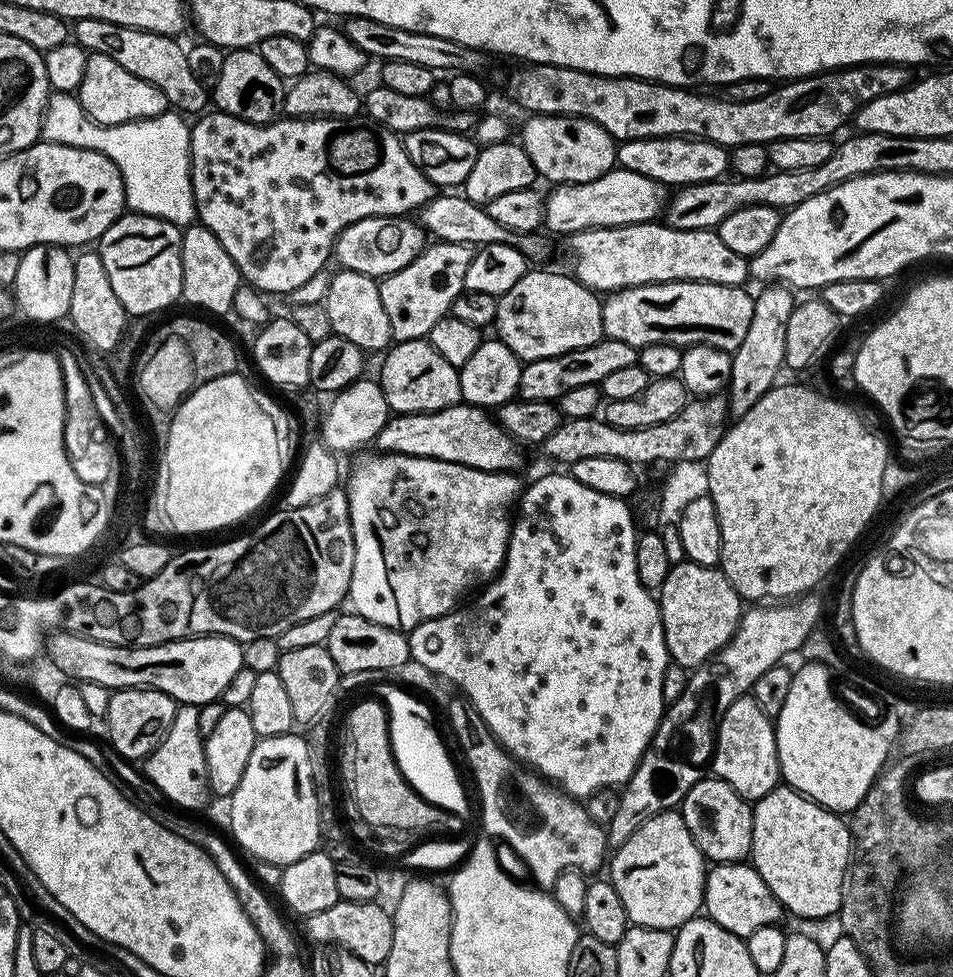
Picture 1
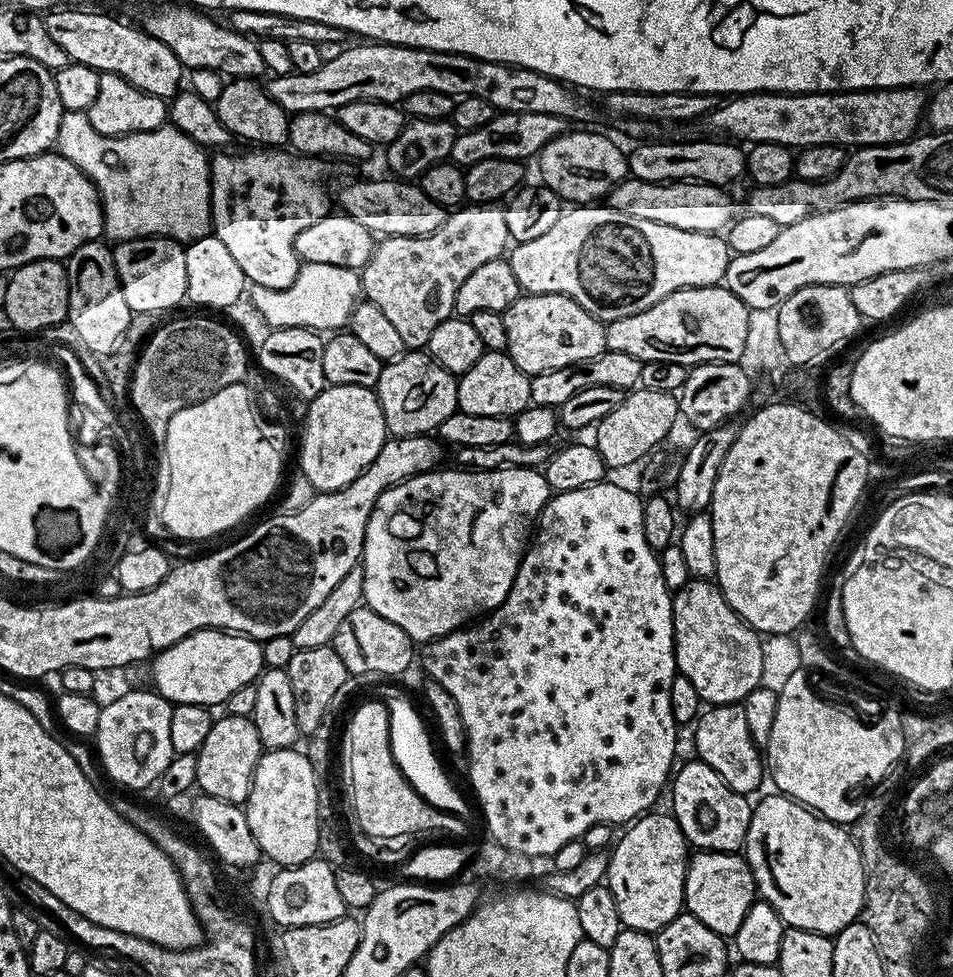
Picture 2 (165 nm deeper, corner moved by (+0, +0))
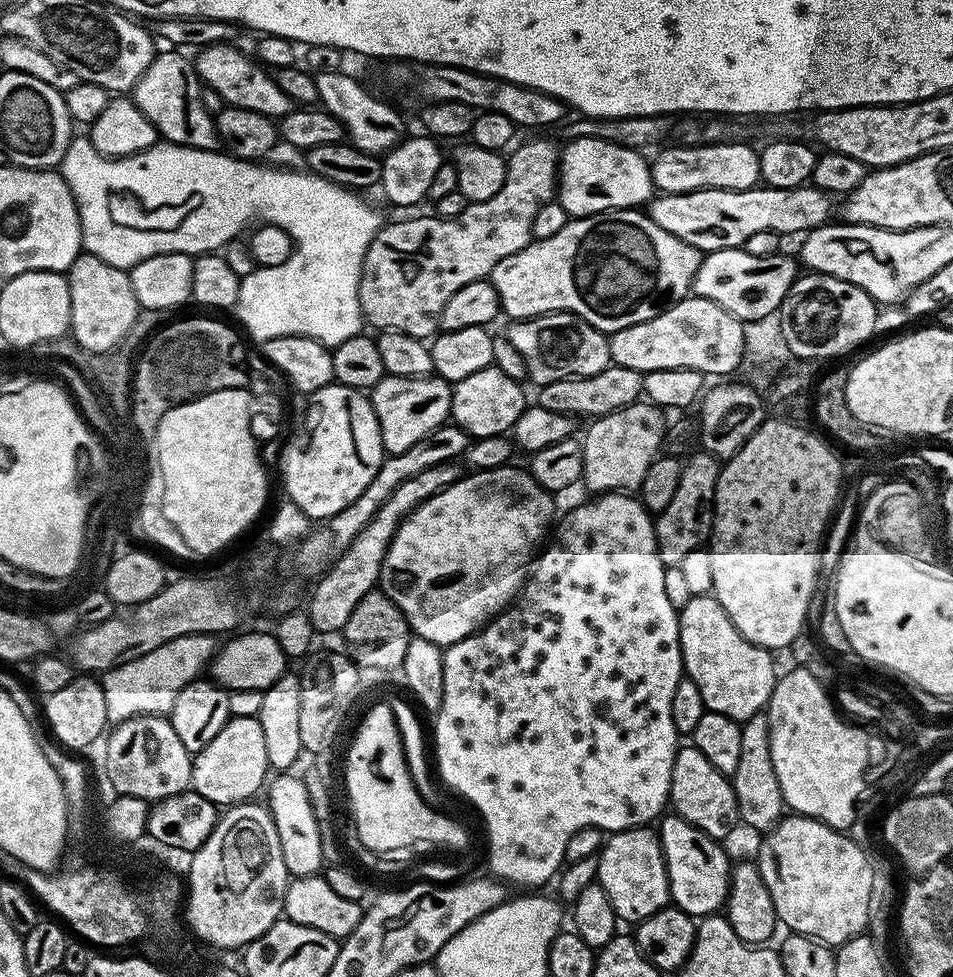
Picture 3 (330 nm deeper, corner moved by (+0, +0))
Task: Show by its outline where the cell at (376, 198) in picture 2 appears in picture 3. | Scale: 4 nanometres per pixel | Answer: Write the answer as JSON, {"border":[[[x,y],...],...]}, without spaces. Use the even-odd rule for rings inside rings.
{"border":[[[180,50],[161,51],[150,62],[146,74],[138,78],[134,89],[134,99],[138,110],[150,118],[157,133],[167,143],[184,144],[207,152],[221,147],[220,135],[216,133],[216,121],[202,106],[200,77],[196,75],[193,61],[183,56]]]}

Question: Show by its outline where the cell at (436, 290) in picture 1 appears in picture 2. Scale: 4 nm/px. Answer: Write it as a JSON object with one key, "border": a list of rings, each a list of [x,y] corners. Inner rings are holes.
{"border":[[[473,203],[464,207],[457,207],[453,211],[457,212],[453,216],[451,213],[434,234],[383,237],[360,272],[363,299],[382,310],[382,315],[402,337],[405,349],[427,349],[430,334],[453,315],[462,282],[478,266],[501,259],[509,247],[503,207]]]}

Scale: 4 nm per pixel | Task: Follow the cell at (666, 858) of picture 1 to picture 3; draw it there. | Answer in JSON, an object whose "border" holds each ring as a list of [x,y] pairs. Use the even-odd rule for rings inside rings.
{"border":[[[651,827],[625,828],[623,832],[611,833],[605,839],[598,857],[598,883],[606,890],[621,921],[639,922],[669,907],[668,867],[664,865],[660,837]]]}

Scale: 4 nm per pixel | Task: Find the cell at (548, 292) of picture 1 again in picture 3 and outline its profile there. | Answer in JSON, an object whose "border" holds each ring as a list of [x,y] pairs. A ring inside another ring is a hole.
{"border":[[[548,312],[529,320],[512,320],[509,325],[507,338],[518,354],[522,354],[522,362],[526,362],[528,371],[527,379],[533,380],[536,386],[575,376],[593,376],[612,364],[609,337],[572,312]]]}

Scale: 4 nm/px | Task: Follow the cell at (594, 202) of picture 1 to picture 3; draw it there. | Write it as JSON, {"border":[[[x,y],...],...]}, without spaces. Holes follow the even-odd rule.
{"border":[[[757,186],[741,192],[703,188],[693,192],[665,192],[653,195],[646,205],[646,211],[651,220],[658,222],[658,226],[662,226],[662,230],[670,230],[670,234],[674,234],[674,238],[682,238],[682,242],[694,246],[701,254],[707,254],[727,248],[739,248],[744,245],[746,238],[750,238],[750,234],[758,234],[759,232],[807,233],[820,224],[829,223],[831,216],[828,215],[832,212],[832,204],[828,200],[831,200],[829,193],[811,186],[803,188]]]}

